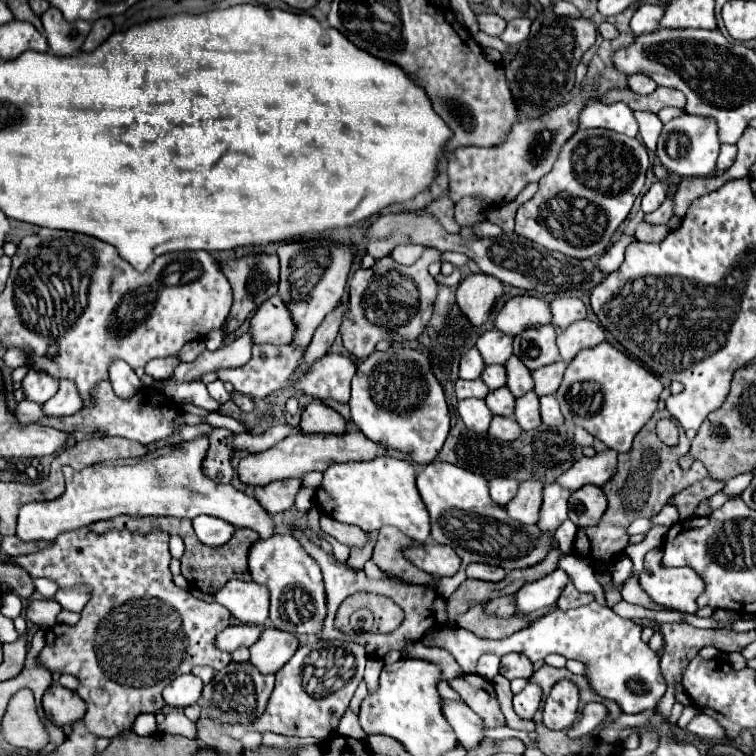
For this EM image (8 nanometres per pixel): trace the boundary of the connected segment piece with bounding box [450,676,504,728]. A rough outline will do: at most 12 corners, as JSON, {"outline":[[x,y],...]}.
{"outline":[[460,676],[450,686],[484,720],[504,726],[492,682]]}

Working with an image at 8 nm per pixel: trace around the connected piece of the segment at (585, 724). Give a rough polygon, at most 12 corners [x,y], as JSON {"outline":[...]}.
{"outline":[[586,704],[570,736],[584,736],[606,718],[602,704]]}

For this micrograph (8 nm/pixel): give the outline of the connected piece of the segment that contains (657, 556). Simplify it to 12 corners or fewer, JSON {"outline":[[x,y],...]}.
{"outline":[[652,548],[638,576],[652,602],[694,614],[704,592],[690,568],[662,566]]}

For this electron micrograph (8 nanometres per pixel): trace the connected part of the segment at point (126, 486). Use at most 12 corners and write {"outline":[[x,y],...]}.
{"outline":[[208,440],[108,460],[20,508],[18,538],[128,516],[216,516],[260,538],[270,514],[202,472]]}

